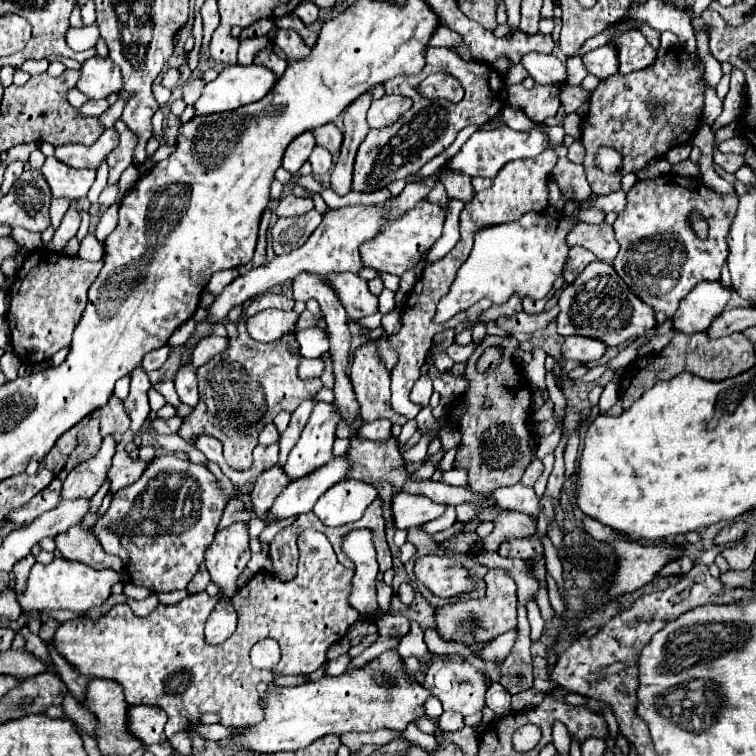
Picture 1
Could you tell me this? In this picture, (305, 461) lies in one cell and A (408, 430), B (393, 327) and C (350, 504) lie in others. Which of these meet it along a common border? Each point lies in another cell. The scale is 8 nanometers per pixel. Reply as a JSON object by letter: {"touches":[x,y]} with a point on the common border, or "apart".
{"A":"apart","B":"apart","C":"apart"}

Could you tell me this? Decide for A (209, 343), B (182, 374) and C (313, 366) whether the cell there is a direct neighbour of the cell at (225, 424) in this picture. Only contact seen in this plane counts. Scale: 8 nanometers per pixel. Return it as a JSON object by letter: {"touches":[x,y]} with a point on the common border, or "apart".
{"A":{"touches":[215,355]},"B":{"touches":[197,389]},"C":{"touches":[303,378]}}

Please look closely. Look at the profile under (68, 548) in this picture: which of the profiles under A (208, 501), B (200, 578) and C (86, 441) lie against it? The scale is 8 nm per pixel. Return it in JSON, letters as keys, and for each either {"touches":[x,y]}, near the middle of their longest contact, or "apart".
{"A":{"touches":[106,552]},"B":"apart","C":"apart"}

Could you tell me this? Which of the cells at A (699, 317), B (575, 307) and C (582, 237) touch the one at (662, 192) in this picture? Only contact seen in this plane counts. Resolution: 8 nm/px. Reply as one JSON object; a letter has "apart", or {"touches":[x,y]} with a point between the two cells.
{"A":{"touches":[691,291]},"B":{"touches":[631,291]},"C":{"touches":[615,242]}}

